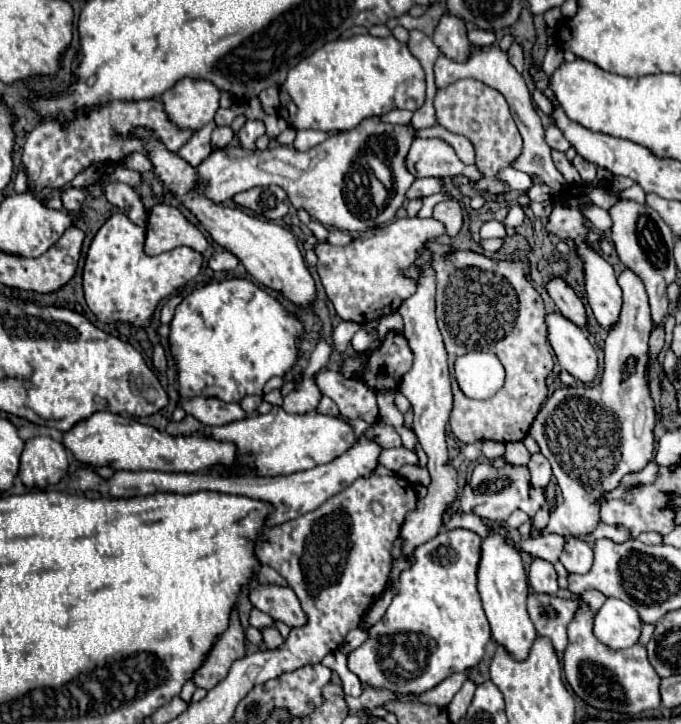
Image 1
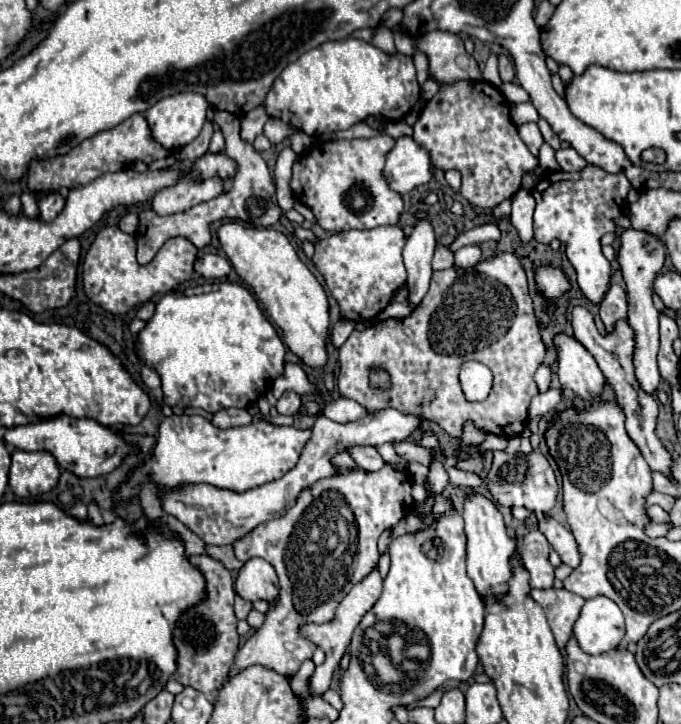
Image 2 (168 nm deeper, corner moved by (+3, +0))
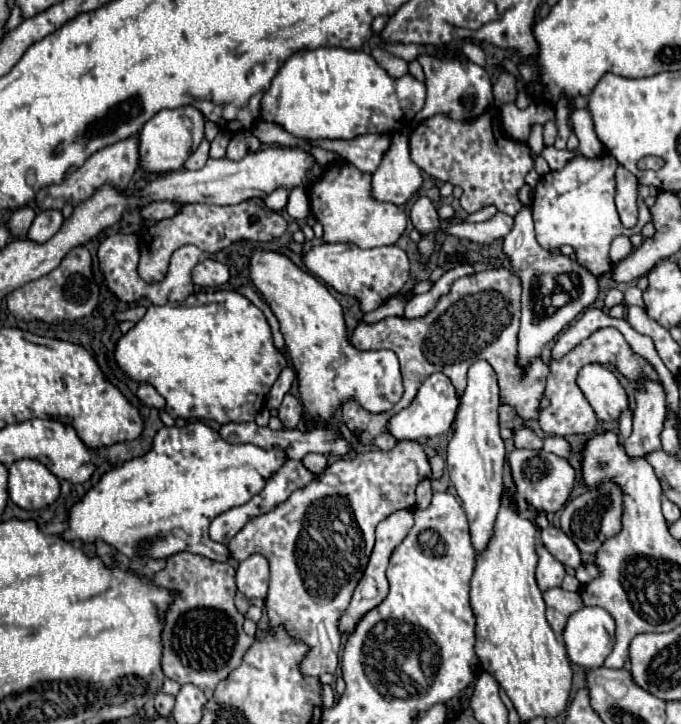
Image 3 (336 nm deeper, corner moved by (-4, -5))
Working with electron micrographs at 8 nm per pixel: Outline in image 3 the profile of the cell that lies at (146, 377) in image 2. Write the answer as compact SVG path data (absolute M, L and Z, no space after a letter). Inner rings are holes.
M141 383L139 389L137 389L137 397L149 405L149 407L157 407L157 409L163 409L165 407L165 399L157 393L157 389L149 383Z

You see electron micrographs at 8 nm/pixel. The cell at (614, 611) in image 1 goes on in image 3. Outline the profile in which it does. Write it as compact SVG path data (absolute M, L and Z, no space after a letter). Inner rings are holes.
M583 607L569 617L563 631L563 639L571 663L585 669L601 667L605 657L611 653L611 647L615 645L615 619L611 619L611 615L603 611L603 607Z

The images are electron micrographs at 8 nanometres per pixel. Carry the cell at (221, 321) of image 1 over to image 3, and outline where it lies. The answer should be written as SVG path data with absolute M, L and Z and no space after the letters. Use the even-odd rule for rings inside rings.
M232 290L198 294L212 294L213 298L203 305L151 305L145 317L121 337L115 359L131 379L139 383L151 383L165 397L165 411L175 419L213 419L221 425L229 421L253 421L255 415L265 407L265 397L279 377L279 371L287 365L287 359L273 345L265 315L245 295Z

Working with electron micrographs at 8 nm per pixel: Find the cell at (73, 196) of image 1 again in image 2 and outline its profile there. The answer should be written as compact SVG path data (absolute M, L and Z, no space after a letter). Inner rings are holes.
M48 194L44 198L40 198L38 202L38 208L40 208L40 216L38 220L42 222L52 222L64 208L64 198L60 194Z

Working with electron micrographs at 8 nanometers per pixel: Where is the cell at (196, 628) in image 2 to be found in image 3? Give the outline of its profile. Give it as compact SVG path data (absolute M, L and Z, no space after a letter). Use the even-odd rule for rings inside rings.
M177 553L167 559L167 567L153 577L153 583L179 593L179 597L175 599L175 603L171 605L171 609L167 613L167 621L165 621L165 629L163 629L165 677L177 681L179 685L191 683L199 689L215 689L219 681L227 679L227 675L235 667L239 667L243 655L247 653L247 649L253 643L253 637L249 637L243 631L245 617L235 609L235 603L233 603L233 597L237 593L235 567L229 563L211 561L211 559L207 559L203 555L195 555L195 553Z

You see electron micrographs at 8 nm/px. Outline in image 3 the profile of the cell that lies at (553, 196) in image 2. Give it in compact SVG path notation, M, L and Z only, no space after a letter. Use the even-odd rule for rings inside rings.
M601 155L601 157L595 157L595 159L585 159L585 157L577 157L573 161L569 161L565 165L565 169L561 171L551 171L549 175L541 177L537 187L535 187L535 197L533 197L533 219L535 219L535 233L537 233L537 241L543 249L554 251L556 248L563 246L563 243L571 245L575 249L575 257L577 261L587 267L587 271L591 271L593 275L603 275L607 271L613 269L613 263L609 259L609 247L611 247L611 241L621 235L621 233L639 233L641 227L645 223L651 221L651 215L649 215L649 209L647 205L643 203L649 195L657 195L657 187L649 187L649 185L639 185L637 191L637 207L639 207L639 221L633 229L627 229L623 227L621 219L619 219L619 213L617 213L617 207L615 207L615 169L617 169L617 161L615 157L611 155Z

